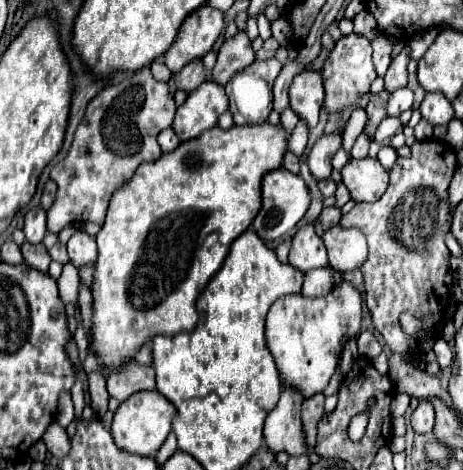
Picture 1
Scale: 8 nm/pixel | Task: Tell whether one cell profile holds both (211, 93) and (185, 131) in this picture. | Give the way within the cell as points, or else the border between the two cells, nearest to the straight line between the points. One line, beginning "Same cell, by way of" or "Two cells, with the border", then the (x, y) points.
Same cell, by way of (204, 94)

